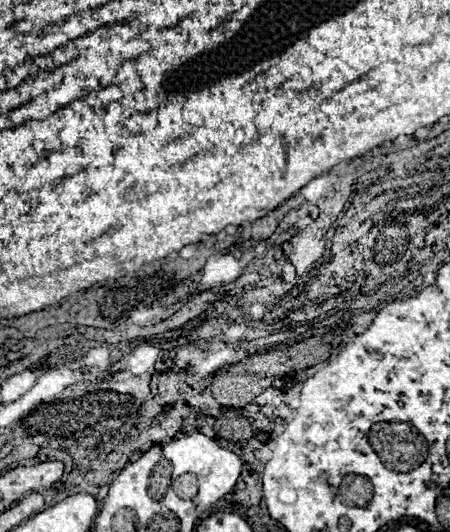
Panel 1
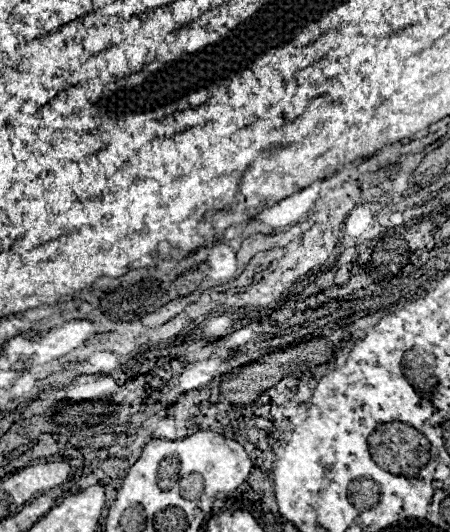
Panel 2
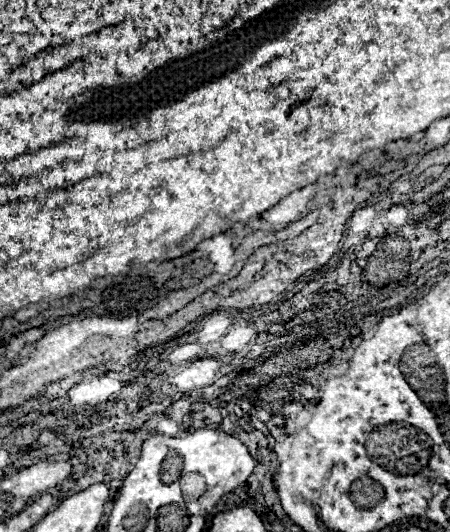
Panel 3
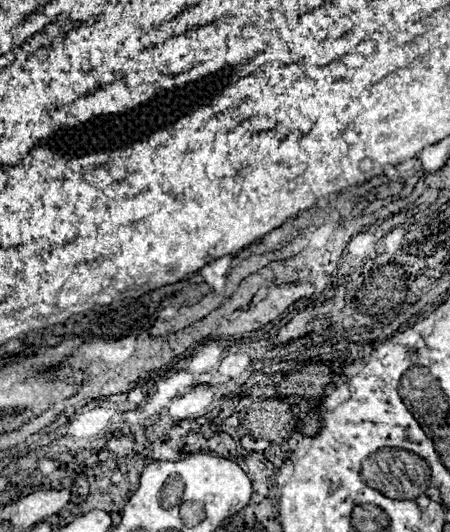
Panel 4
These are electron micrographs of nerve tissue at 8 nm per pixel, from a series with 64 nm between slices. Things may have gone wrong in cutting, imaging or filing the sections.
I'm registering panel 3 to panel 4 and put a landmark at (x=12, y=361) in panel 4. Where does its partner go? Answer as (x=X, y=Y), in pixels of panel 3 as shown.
(x=16, y=332)

